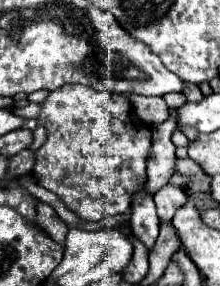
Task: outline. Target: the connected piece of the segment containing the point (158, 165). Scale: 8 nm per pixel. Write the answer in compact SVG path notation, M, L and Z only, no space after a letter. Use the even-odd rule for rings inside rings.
M170 114L169 118L152 130L152 160L148 162L148 186L146 192L152 196L168 182L174 172L174 144L170 142L172 132L177 129L176 115Z

